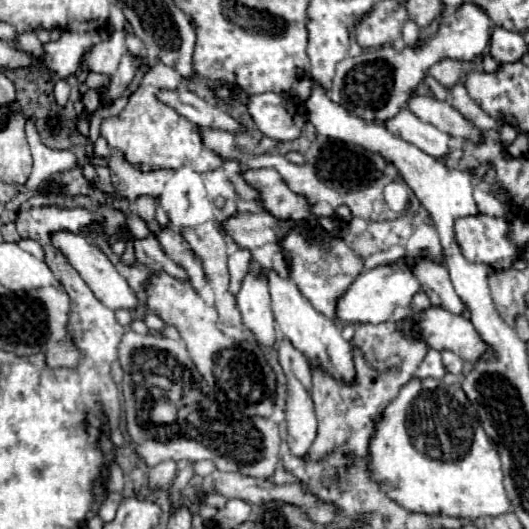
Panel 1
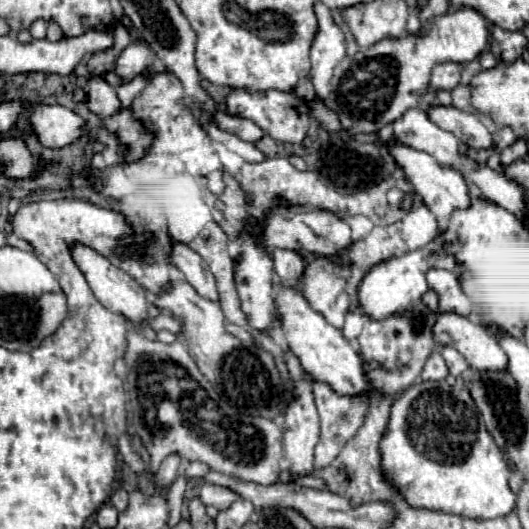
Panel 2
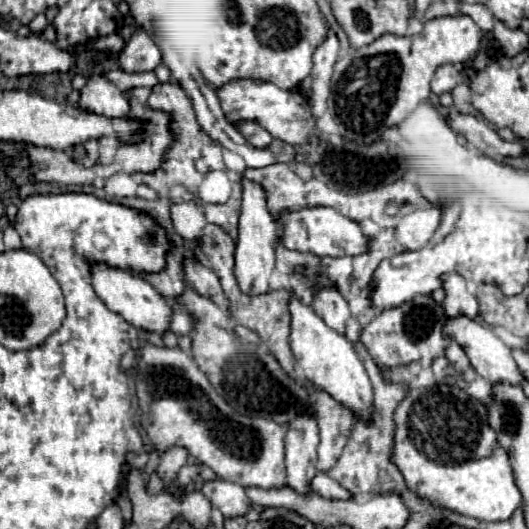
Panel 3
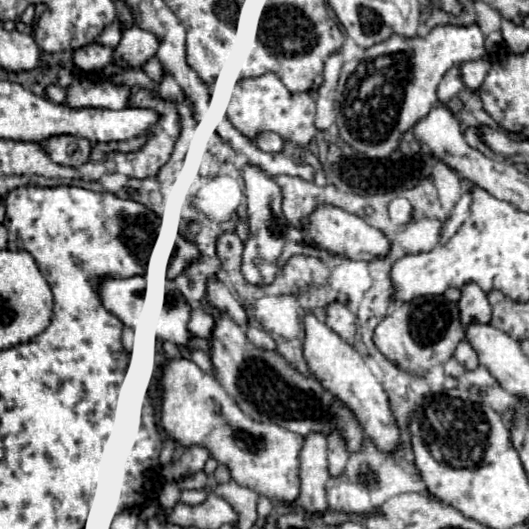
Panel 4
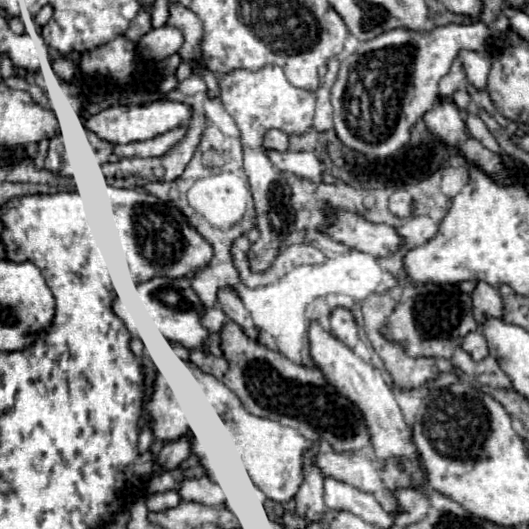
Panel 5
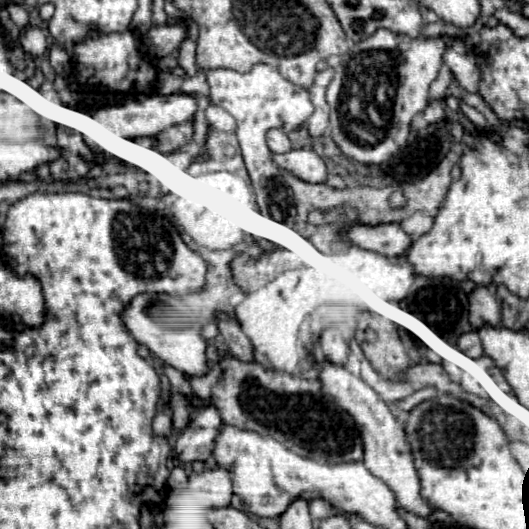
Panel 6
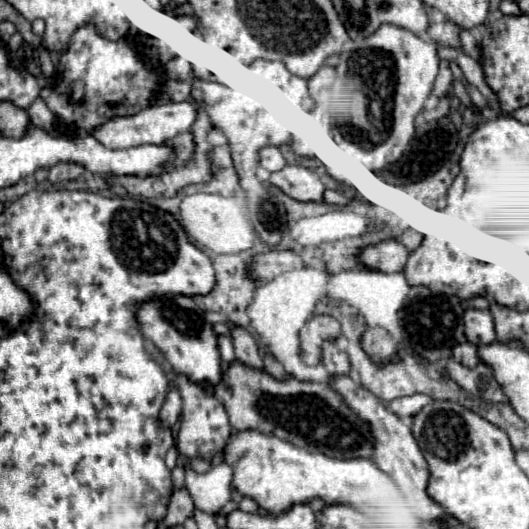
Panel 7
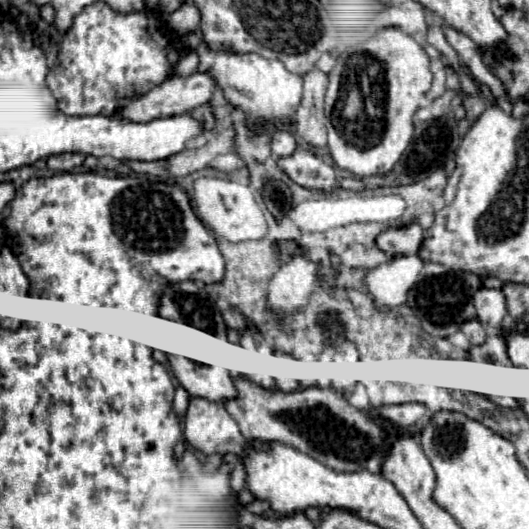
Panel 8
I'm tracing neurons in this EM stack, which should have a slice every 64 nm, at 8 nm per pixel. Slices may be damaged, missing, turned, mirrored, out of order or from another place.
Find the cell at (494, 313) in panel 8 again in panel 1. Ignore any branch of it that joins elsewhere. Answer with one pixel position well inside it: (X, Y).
(437, 284)

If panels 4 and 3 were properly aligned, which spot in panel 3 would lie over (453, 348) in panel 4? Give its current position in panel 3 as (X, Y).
(447, 346)

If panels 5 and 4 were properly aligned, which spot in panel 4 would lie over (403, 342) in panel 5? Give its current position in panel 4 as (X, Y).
(400, 348)

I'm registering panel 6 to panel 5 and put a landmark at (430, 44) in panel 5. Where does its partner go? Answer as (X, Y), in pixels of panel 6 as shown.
(420, 47)

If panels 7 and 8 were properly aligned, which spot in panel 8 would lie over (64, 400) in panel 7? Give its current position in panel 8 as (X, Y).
(69, 402)

